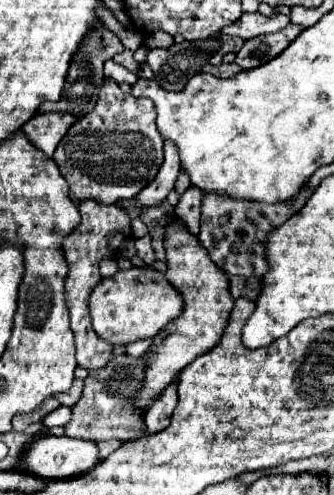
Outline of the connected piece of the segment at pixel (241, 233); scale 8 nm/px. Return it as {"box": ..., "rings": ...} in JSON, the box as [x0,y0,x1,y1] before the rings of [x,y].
{"box":[199,194,295,276],"rings":[[[217,194],[203,196],[203,212],[201,212],[201,232],[199,242],[207,250],[209,258],[229,276],[263,276],[267,272],[265,258],[265,238],[267,234],[283,224],[291,214],[295,214],[291,202],[281,204],[259,204],[259,202],[243,202],[231,200]]]}

